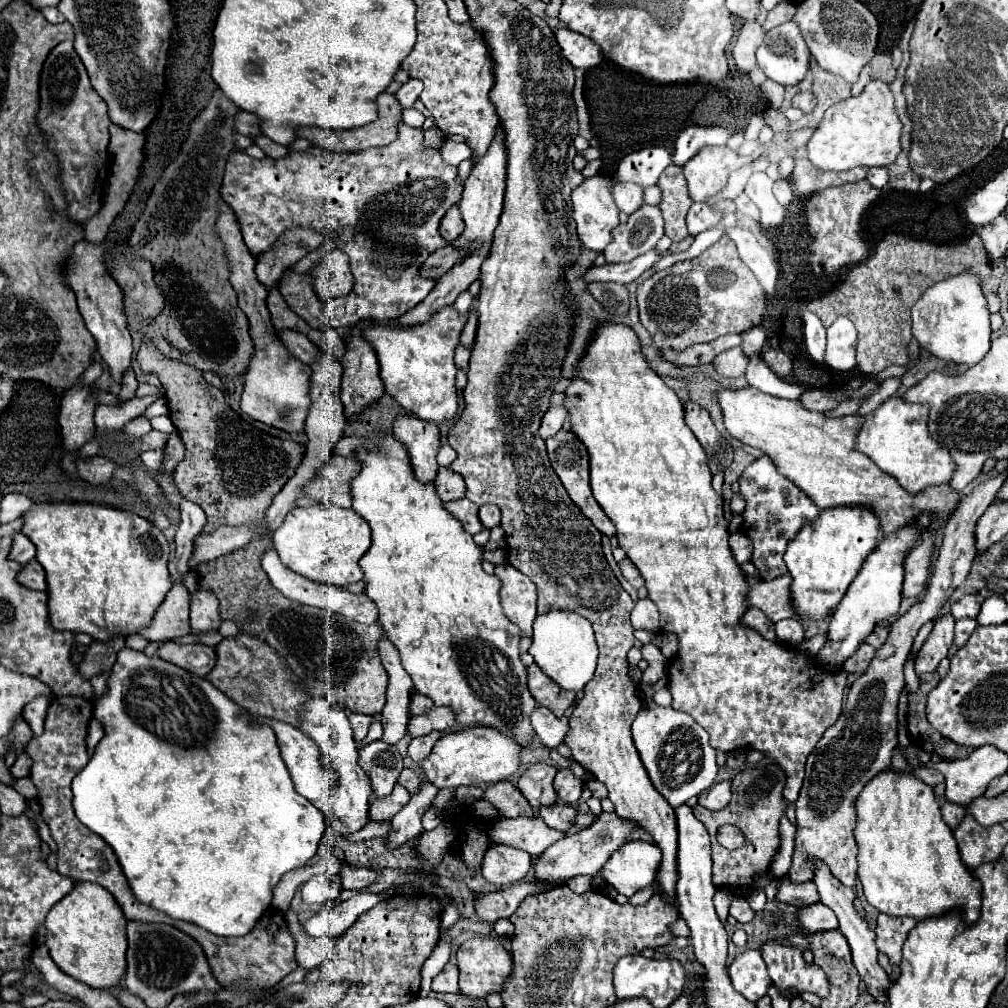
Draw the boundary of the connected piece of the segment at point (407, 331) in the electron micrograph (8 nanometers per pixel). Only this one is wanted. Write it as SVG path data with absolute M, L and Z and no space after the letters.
M453 306L439 310L425 324L401 328L379 324L365 332L365 338L373 344L379 366L381 380L387 392L405 408L417 414L421 420L441 424L453 420L459 410L459 394L455 388L455 362L453 352L459 344L459 334L465 326L467 314L457 314Z

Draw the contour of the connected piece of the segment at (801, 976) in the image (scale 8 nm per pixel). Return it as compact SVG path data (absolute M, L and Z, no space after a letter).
M767 940L761 954L767 972L779 990L793 988L797 992L813 992L821 998L827 996L829 982L825 972L815 964L807 964L801 950L783 946L781 940Z

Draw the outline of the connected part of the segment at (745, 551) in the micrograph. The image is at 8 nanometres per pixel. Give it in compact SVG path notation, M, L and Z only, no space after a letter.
M733 532L731 538L729 538L729 546L731 546L731 552L733 552L737 564L745 564L745 562L751 560L753 544L751 544L751 540L745 536L745 532Z

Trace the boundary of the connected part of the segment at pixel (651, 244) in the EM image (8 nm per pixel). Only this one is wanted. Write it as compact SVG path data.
M643 204L637 212L633 212L629 216L629 222L619 224L613 230L613 240L611 240L611 244L607 244L603 254L605 254L607 262L631 262L633 258L653 250L657 246L657 242L663 238L663 234L665 234L665 222L661 220L661 210L657 206Z

